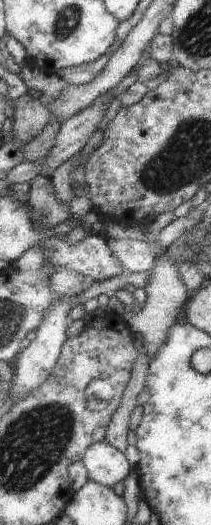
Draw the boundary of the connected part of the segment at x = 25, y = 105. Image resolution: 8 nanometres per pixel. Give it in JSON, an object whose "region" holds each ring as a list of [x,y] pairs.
{"region":[[[28,93],[16,101],[16,146],[23,149],[39,137],[52,122],[52,112],[42,99]]]}

